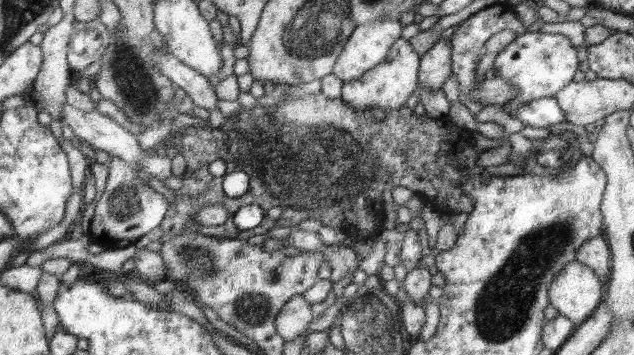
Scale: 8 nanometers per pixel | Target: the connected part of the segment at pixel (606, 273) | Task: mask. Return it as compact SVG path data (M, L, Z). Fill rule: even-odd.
M605 235L594 237L583 243L577 251L576 260L593 268L599 279L608 281L610 278L610 270L613 268L613 252L610 250Z

